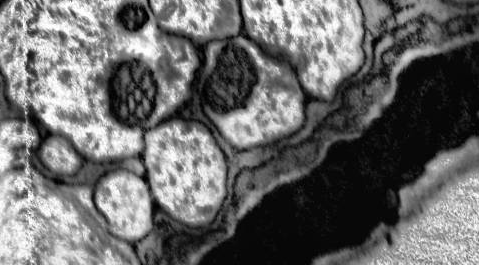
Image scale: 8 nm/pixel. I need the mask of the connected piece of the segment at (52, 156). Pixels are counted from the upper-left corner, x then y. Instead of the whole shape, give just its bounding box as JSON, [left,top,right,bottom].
[39,135,83,175]

